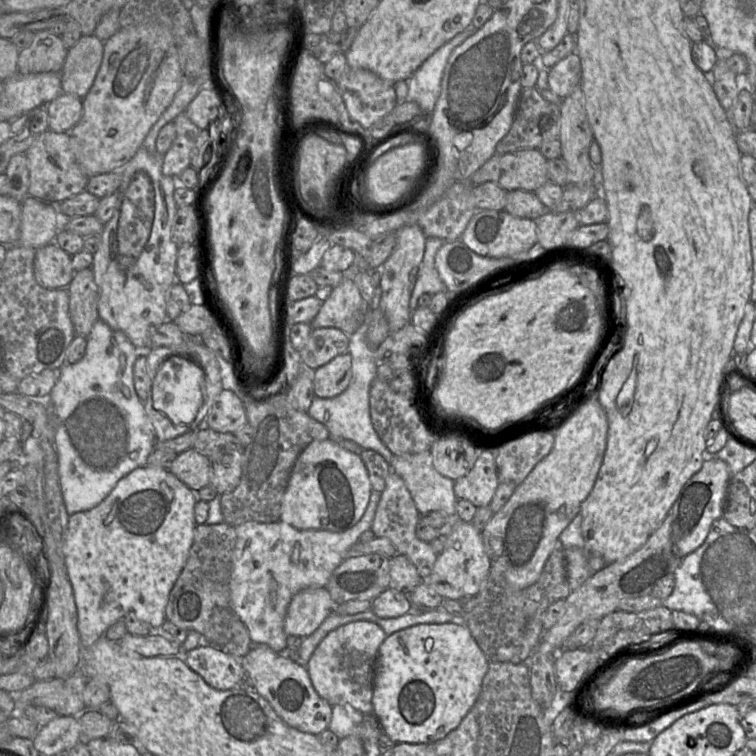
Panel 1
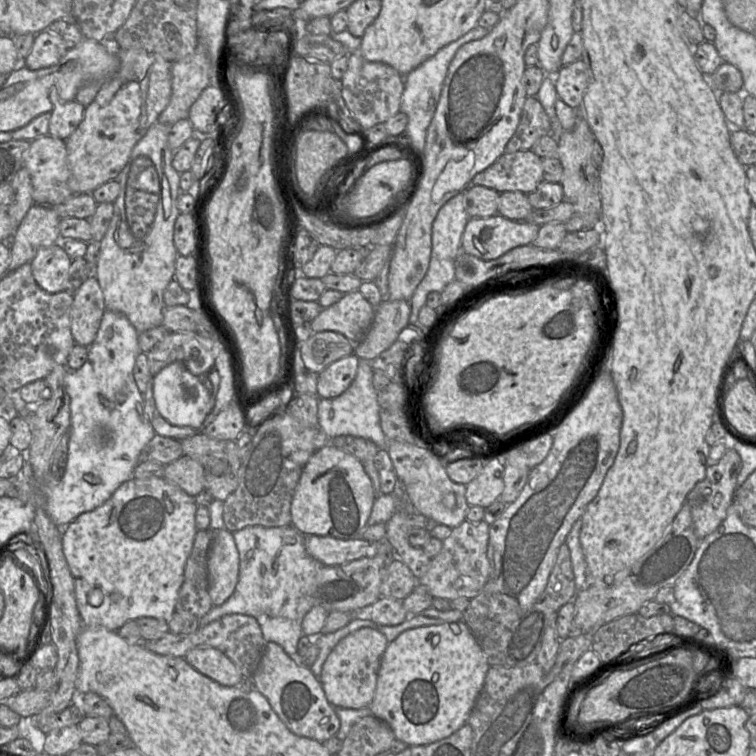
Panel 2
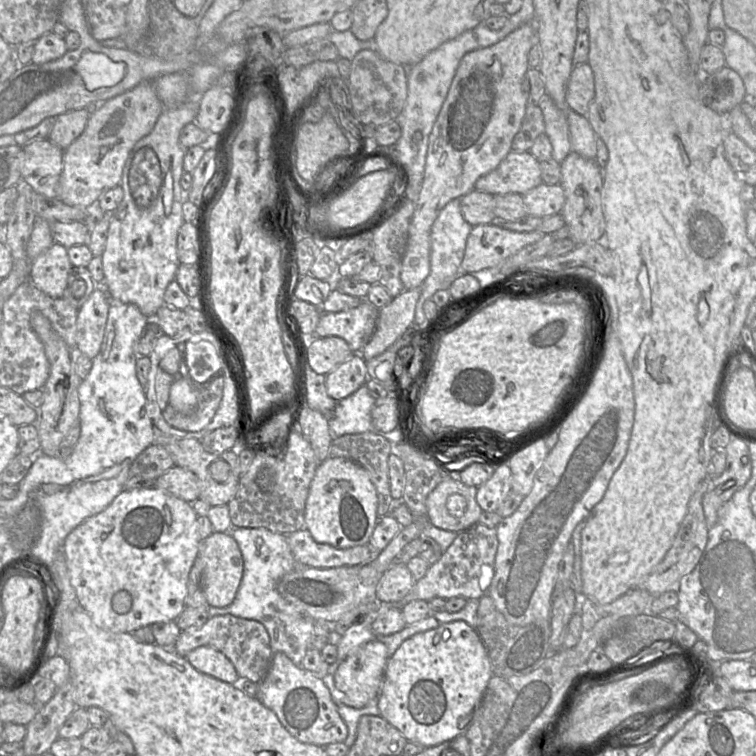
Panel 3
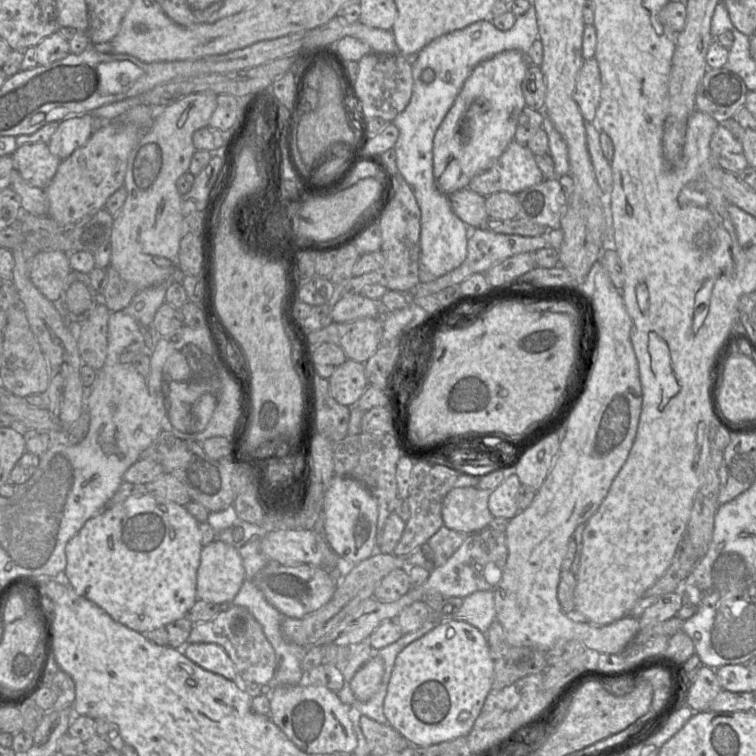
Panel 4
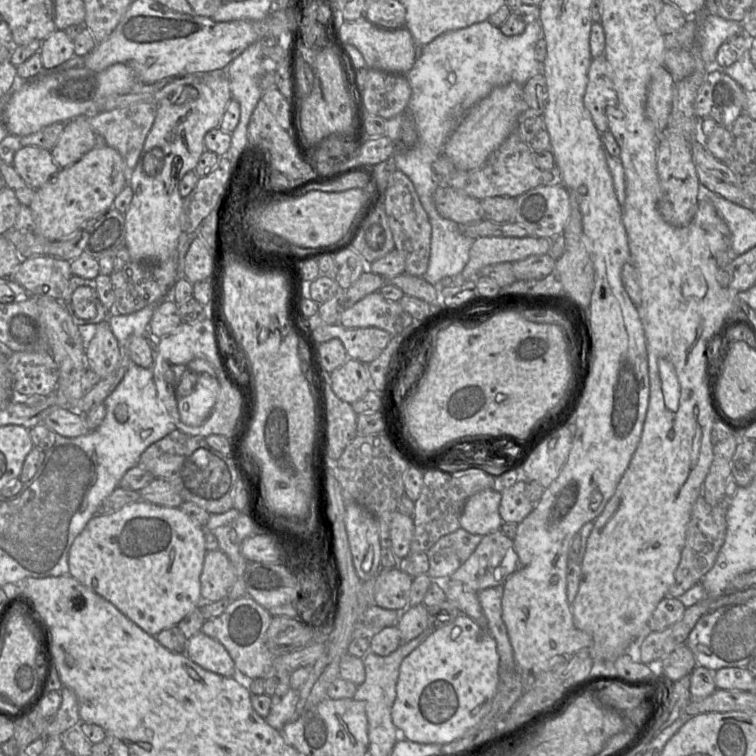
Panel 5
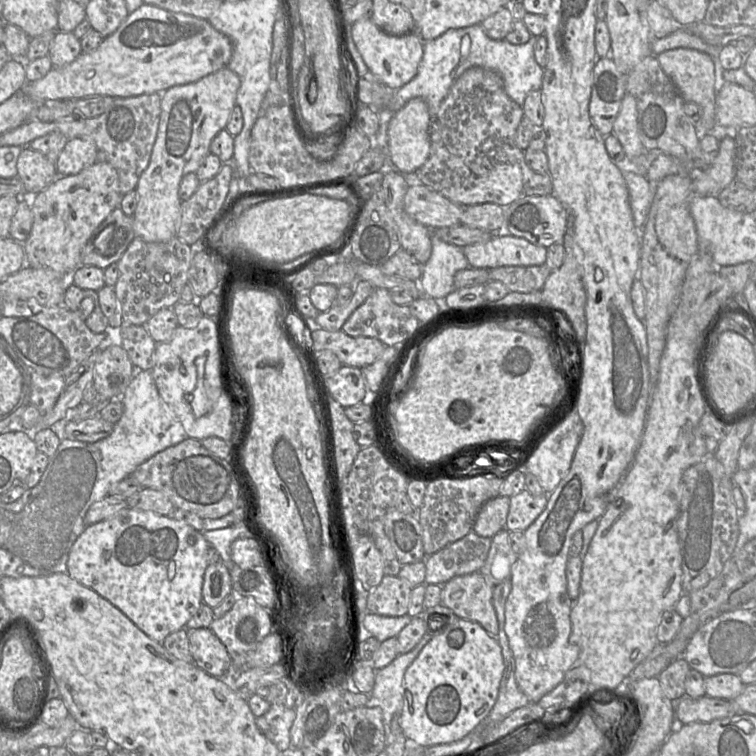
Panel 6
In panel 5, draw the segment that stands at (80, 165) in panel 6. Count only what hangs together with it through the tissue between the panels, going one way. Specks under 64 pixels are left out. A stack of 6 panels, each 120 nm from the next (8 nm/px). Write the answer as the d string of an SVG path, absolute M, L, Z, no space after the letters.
M78 117L65 123L61 136L51 150L53 160L60 169L71 166L95 148L95 136L88 117Z

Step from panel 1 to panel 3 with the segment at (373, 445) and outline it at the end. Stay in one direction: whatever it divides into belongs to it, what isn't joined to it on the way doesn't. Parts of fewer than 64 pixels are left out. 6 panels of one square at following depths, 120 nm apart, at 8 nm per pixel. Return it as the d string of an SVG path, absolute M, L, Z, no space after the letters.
M365 384L351 395L337 401L328 419L333 436L375 431L371 411L375 400Z

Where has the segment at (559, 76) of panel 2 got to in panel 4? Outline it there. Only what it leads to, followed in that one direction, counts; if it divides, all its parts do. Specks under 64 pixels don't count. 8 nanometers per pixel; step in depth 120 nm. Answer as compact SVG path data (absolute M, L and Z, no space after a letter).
M595 58L585 60L577 77L573 99L586 122L592 123L601 96L601 76Z

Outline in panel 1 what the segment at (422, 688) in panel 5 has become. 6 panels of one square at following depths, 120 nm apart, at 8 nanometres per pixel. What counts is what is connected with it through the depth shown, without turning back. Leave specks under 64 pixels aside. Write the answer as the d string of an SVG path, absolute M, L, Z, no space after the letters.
M417 624L394 632L377 653L373 714L395 743L441 740L475 705L488 666L488 659L464 624Z

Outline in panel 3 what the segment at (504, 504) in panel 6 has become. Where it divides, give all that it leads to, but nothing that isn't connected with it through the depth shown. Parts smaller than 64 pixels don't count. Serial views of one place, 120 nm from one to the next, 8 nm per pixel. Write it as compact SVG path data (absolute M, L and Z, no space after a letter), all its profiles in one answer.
M446 478L427 496L429 522L440 529L456 533L478 523L483 510L476 501L476 486Z

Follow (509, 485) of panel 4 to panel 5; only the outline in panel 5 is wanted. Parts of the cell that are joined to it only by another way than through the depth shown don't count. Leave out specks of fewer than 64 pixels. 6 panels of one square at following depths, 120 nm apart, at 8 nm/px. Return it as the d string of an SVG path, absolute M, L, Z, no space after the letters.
M521 479L513 486L501 492L499 514L503 522L519 524L534 509L534 505L526 497L526 482Z

